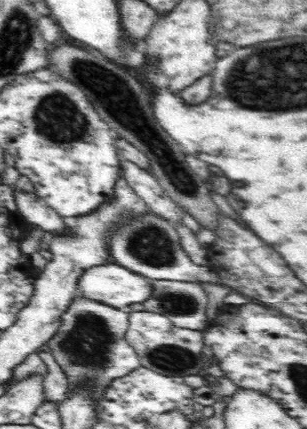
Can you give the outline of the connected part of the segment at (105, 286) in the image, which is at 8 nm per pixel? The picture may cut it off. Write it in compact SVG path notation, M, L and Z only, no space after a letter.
M112 262L90 267L82 272L78 279L78 288L81 291L82 297L121 310L128 309L132 304L145 303L152 292L149 278Z

